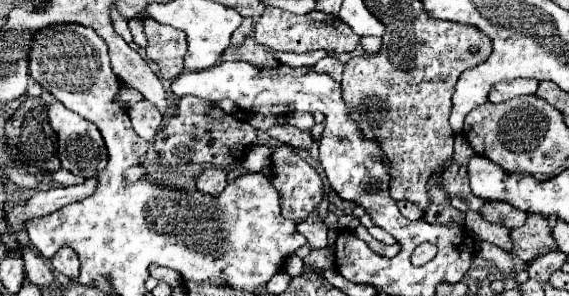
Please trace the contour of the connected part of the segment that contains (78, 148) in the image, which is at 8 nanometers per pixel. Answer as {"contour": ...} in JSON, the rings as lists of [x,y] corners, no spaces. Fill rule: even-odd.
{"contour":[[[50,103],[48,105],[48,117],[52,129],[58,133],[58,157],[62,161],[62,167],[72,171],[74,175],[82,177],[96,177],[106,169],[108,163],[108,151],[102,139],[102,133],[94,127],[94,123],[82,119],[74,111],[66,109],[62,103]]]}

